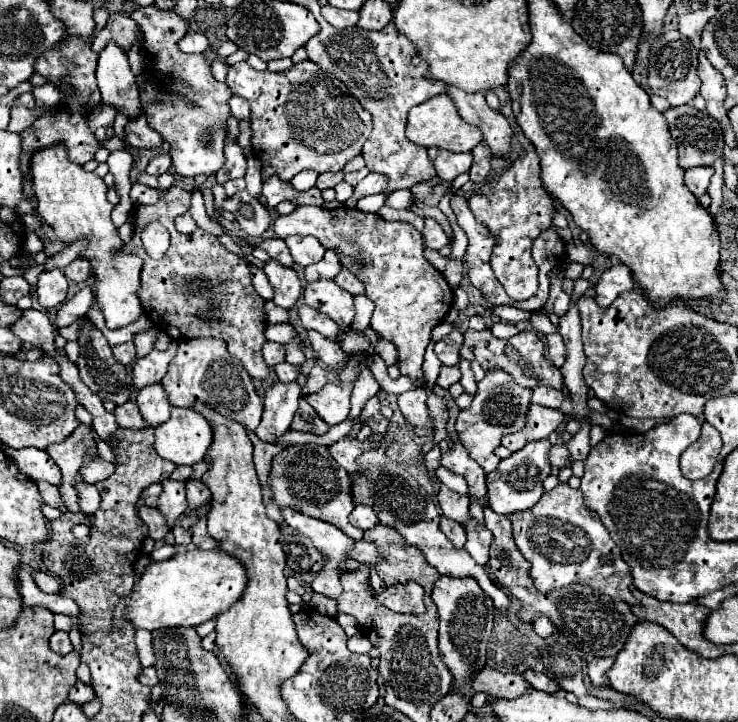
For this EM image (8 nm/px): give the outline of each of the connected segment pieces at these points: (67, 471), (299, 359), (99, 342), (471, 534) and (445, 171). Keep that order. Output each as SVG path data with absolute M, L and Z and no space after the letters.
M79 425L75 429L75 433L71 433L71 437L67 437L67 441L57 443L57 445L49 445L45 451L47 455L59 465L61 473L63 473L63 485L59 489L63 503L69 511L75 511L75 503L77 503L77 491L73 487L73 483L83 481L79 477L79 467L83 465L83 457L87 453L95 453L95 441L93 441L93 433L89 429L91 425Z
M291 341L291 343L285 345L285 361L289 361L291 365L305 363L305 353L303 353L303 349L299 347L299 343Z
M89 315L83 317L83 323L81 323L81 327L79 327L77 343L79 343L79 347L81 347L79 359L77 359L77 367L79 367L79 375L81 375L83 383L85 383L95 395L99 395L103 401L113 401L115 405L123 405L125 401L131 401L133 395L135 395L133 385L131 385L131 373L125 371L125 365L119 365L119 361L115 361L107 339L105 339L103 333L91 323Z
M469 519L469 523L465 525L465 531L467 531L467 543L465 543L467 553L479 565L487 565L487 561L489 561L489 545L493 541L491 531L485 529L485 527L477 527L473 519Z
M429 149L429 157L435 163L437 177L443 181L453 181L457 175L469 171L473 161L471 153L447 153L445 149Z

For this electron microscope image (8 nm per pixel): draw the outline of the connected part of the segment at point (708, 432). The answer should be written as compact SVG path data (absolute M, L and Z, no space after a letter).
M704 421L701 429L701 439L681 453L679 465L681 465L683 477L687 477L691 481L707 477L715 467L715 459L717 459L721 447L722 439L719 437L719 433Z

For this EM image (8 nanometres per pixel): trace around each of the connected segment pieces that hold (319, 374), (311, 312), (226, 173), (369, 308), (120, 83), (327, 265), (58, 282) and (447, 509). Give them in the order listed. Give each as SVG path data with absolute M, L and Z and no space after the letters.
M313 365L313 369L311 369L309 375L307 375L307 383L305 383L303 389L301 389L301 395L305 397L307 393L315 393L317 389L323 389L325 383L327 383L327 373L325 373L325 369L319 367L319 365Z
M309 305L299 309L299 319L301 319L305 329L315 329L327 339L331 339L331 337L335 337L339 333L335 321L331 321L325 313L321 313L321 311L317 311L317 309L309 307Z
M225 143L225 165L219 169L219 173L215 173L217 183L225 183L229 179L237 179L243 177L247 171L247 161L245 155L241 151L241 147L237 143Z
M357 295L355 297L355 321L353 321L353 327L355 331L365 331L369 327L369 321L371 321L371 315L373 315L373 305L371 301L365 297L365 295Z
M109 43L99 53L97 81L105 105L111 105L127 117L139 117L139 113L143 113L137 77L129 67L127 55L115 43Z
M325 251L325 257L319 263L313 263L305 267L305 279L307 281L319 281L319 279L333 279L341 269L339 257L335 251Z
M53 269L53 271L39 273L37 301L43 311L61 305L65 301L65 295L67 295L67 279L65 279L63 271Z
M441 483L437 499L439 499L439 507L445 517L449 517L461 525L463 525L463 521L467 521L467 517L469 517L469 497L467 495L459 495L459 493L443 487L443 483Z

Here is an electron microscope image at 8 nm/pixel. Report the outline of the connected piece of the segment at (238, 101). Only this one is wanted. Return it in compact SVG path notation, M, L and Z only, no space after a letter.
M233 97L231 101L229 101L229 105L231 105L231 113L233 113L233 117L237 119L237 121L249 121L251 119L251 107L247 105L247 101L243 101L241 97Z

